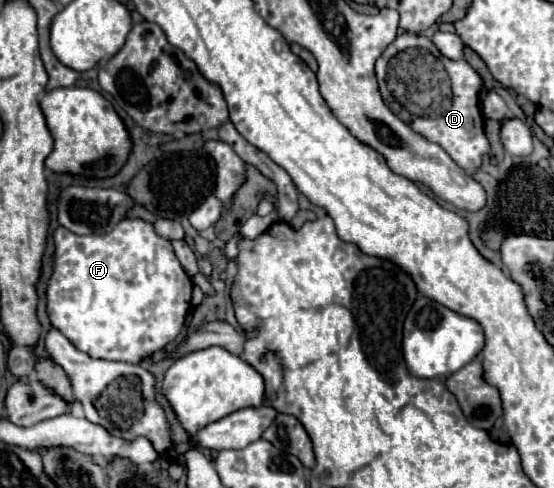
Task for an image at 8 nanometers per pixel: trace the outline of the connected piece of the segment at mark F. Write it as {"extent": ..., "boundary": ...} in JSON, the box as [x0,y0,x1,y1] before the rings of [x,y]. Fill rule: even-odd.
{"extent":[47,218,193,364],"boundary":[[[125,218],[113,232],[103,236],[75,236],[59,226],[53,240],[55,270],[47,288],[47,312],[51,324],[67,336],[77,350],[83,350],[93,358],[141,364],[143,358],[163,350],[179,336],[191,306],[193,282],[181,268],[171,242],[161,238],[153,224],[139,218]]]}

